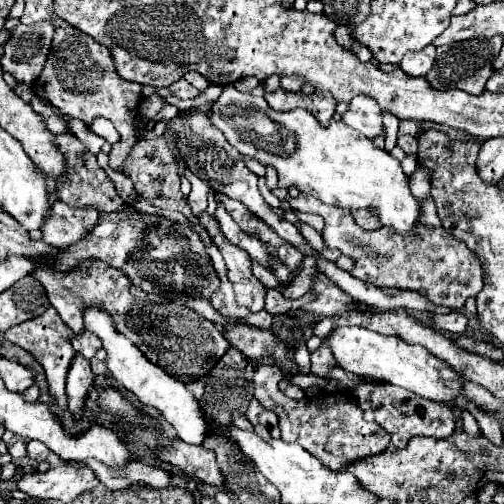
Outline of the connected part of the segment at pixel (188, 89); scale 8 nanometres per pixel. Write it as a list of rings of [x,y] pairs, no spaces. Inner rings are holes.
[[[181,78],[177,82],[169,86],[172,94],[182,100],[192,99],[192,96],[200,95],[199,90],[191,86],[184,78]]]

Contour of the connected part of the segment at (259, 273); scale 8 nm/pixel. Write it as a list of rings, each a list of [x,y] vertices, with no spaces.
[[[252,260],[253,275],[266,287],[278,287],[278,282],[272,272]]]

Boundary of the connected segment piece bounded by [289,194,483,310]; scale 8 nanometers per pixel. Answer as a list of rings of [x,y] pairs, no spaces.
[[[301,194],[299,198],[291,198],[289,204],[299,212],[313,212],[323,216],[325,246],[353,258],[355,268],[351,270],[351,274],[367,284],[375,284],[377,288],[425,288],[433,304],[447,306],[451,310],[461,310],[469,296],[477,296],[481,292],[483,270],[477,254],[473,254],[465,246],[465,242],[453,238],[443,228],[441,220],[437,218],[433,198],[421,200],[421,218],[417,218],[413,232],[405,236],[385,226],[381,230],[367,232],[355,224],[349,210],[325,206],[317,202],[317,198],[309,198],[305,194]]]

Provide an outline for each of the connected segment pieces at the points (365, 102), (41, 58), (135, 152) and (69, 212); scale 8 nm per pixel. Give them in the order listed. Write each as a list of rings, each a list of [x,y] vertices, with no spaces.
[[[355,96],[349,102],[349,108],[341,116],[341,120],[349,128],[355,128],[361,134],[365,134],[369,140],[373,140],[383,132],[381,108],[377,106],[377,102],[373,102],[373,98],[367,98],[367,96]]]
[[[49,20],[19,24],[13,32],[11,42],[5,46],[5,54],[1,58],[3,70],[19,82],[35,82],[49,56],[53,34],[55,26]]]
[[[159,136],[153,140],[139,138],[133,144],[121,172],[133,180],[135,190],[143,199],[162,209],[181,212],[192,223],[199,223],[197,218],[191,214],[187,198],[179,190],[179,164],[175,160],[173,146],[169,146],[169,138],[165,138],[165,136]]]
[[[53,202],[41,226],[43,240],[49,246],[63,250],[65,246],[77,242],[77,238],[83,238],[85,230],[89,230],[89,226],[97,222],[97,218],[99,214],[93,208],[73,210],[63,202]]]

